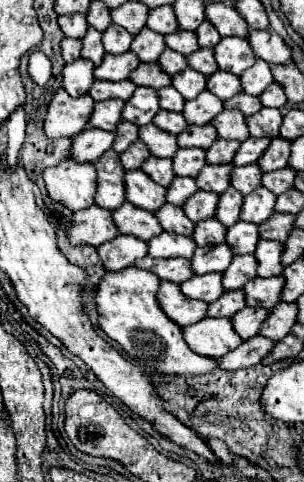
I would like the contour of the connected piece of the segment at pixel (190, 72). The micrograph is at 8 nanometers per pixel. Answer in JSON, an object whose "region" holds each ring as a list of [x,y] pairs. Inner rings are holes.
{"region":[[[186,67],[180,73],[172,77],[172,87],[184,97],[184,99],[196,99],[206,89],[206,77],[196,73],[194,69]]]}

